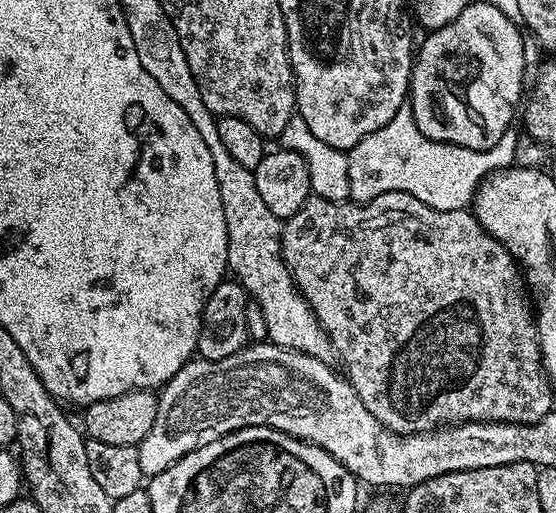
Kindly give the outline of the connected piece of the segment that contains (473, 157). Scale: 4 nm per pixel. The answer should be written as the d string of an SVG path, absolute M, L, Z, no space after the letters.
M410 108L398 110L385 128L377 128L377 132L365 136L365 140L346 151L350 201L362 204L385 192L405 192L417 196L417 200L429 208L466 210L474 203L475 191L488 175L514 165L517 139L508 132L493 149L487 150L434 142L417 128Z

